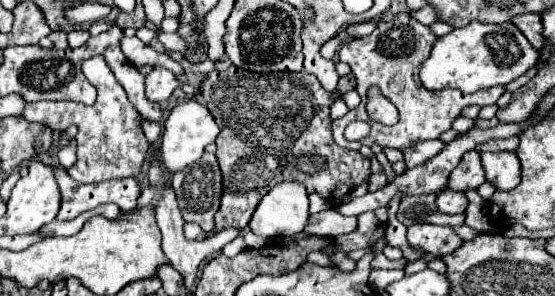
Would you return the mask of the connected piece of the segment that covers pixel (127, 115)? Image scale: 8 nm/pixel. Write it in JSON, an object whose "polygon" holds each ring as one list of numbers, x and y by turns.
{"polygon":[[103,56,85,60,83,74,97,88,97,100,93,106,77,102,33,102,25,104,23,118,29,122,39,122,53,132,63,132,69,126,77,126,77,164,69,170,73,180,81,184,99,184,113,178,137,178,147,156,149,144,141,128,141,114,129,102,123,86,117,82,115,74,107,66]]}

